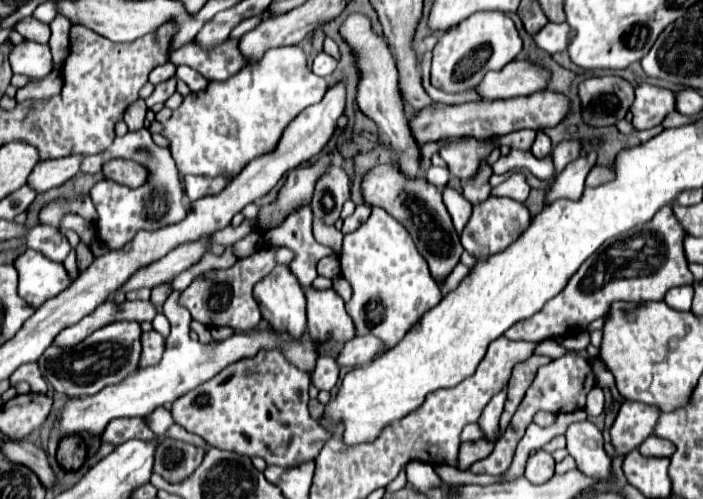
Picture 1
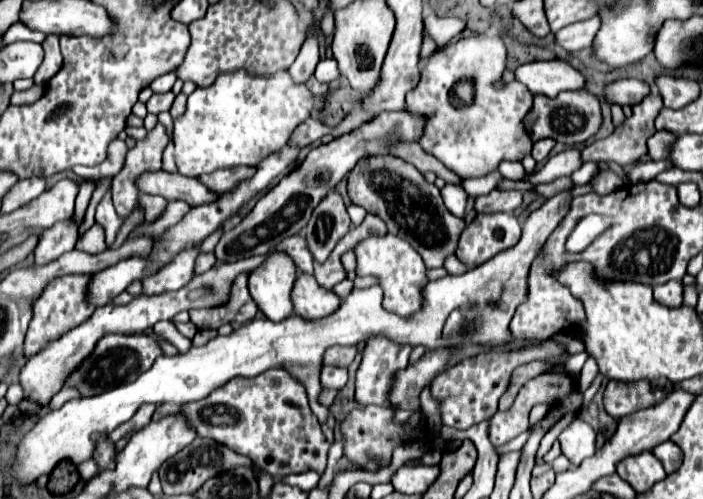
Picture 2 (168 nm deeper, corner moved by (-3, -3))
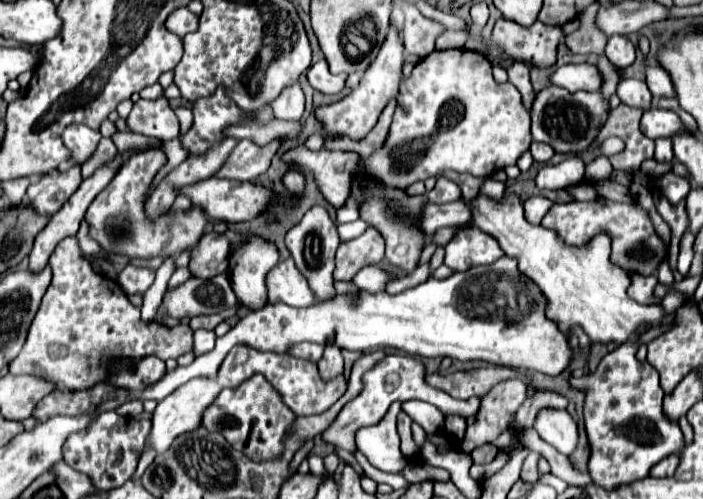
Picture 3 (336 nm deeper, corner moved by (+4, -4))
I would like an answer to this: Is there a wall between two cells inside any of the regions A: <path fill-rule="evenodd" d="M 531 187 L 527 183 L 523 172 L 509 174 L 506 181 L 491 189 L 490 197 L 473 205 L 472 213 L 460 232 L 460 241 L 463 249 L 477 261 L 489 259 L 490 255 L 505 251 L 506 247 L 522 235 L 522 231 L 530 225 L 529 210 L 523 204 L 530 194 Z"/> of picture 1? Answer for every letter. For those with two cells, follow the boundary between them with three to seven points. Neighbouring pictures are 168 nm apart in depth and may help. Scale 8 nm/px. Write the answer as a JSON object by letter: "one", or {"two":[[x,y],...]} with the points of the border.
{"A":{"two":[[490,196],[509,197],[522,203]]}}

